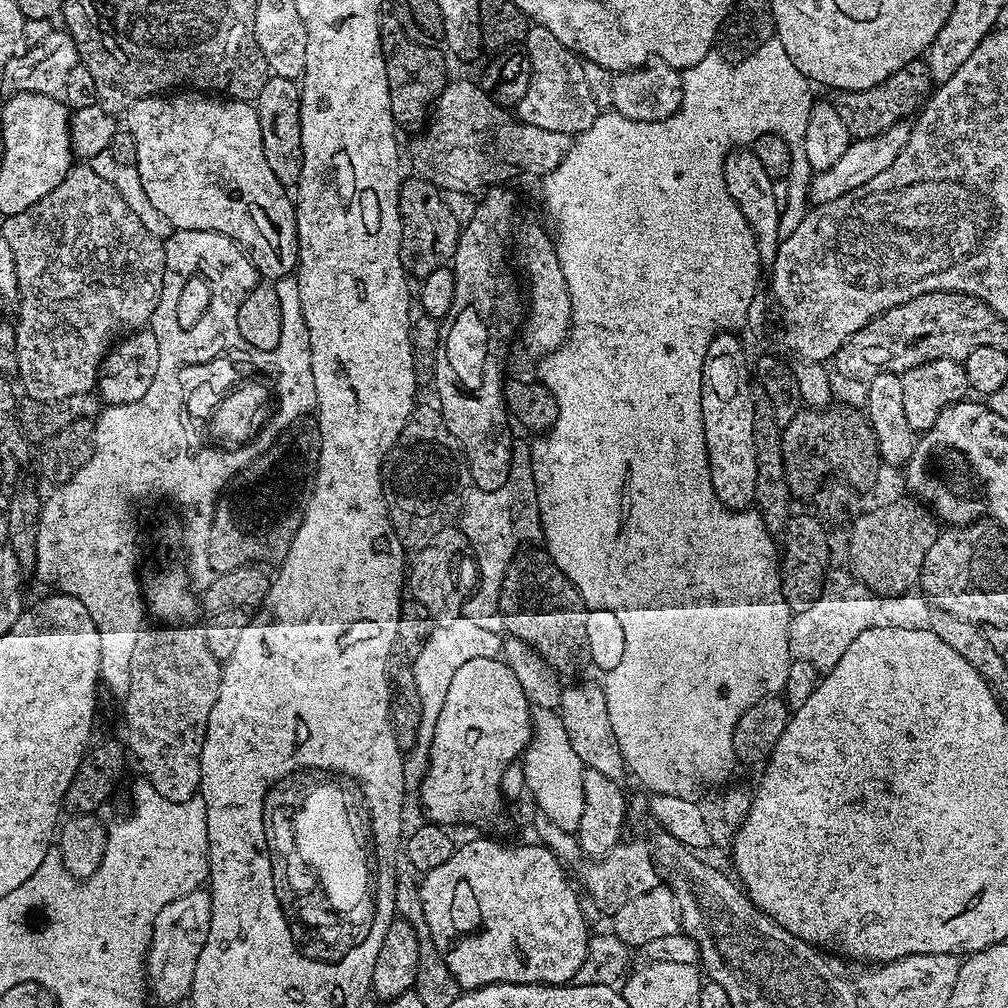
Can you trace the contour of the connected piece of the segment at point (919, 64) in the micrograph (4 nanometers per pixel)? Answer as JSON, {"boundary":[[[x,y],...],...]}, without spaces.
{"boundary":[[[923,59],[912,60],[906,66],[894,70],[890,78],[878,82],[878,86],[866,90],[840,92],[834,103],[838,114],[842,114],[842,122],[846,122],[855,139],[861,140],[874,134],[882,134],[882,130],[901,123],[908,115],[911,117],[923,105],[933,88],[934,81],[927,63]]]}

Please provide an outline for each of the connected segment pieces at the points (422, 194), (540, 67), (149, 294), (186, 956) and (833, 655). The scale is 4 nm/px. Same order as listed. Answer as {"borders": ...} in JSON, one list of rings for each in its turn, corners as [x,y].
{"borders":[[[[408,174],[401,179],[398,194],[400,207],[400,261],[409,277],[423,278],[451,261],[458,246],[461,226],[450,214],[444,192],[420,176]]],[[[541,24],[529,27],[522,41],[522,51],[530,62],[530,86],[526,86],[526,94],[522,94],[514,106],[516,119],[541,130],[558,130],[558,134],[571,137],[590,130],[596,121],[598,107],[581,57],[562,46],[557,36]]],[[[84,162],[77,163],[71,168],[66,178],[62,178],[62,182],[58,182],[58,186],[54,186],[54,190],[46,194],[46,198],[34,202],[30,210],[22,210],[22,214],[5,216],[2,223],[4,223],[2,231],[6,234],[6,242],[10,242],[10,251],[14,253],[14,266],[18,266],[20,324],[15,325],[15,330],[18,346],[18,384],[23,395],[29,400],[61,400],[70,398],[70,394],[93,391],[100,379],[100,365],[104,362],[105,353],[111,349],[114,338],[131,333],[133,330],[143,329],[152,319],[154,310],[158,306],[164,277],[164,240],[152,236],[151,232],[142,226],[138,215],[134,214],[123,200],[122,194]]],[[[203,887],[195,888],[190,894],[182,894],[182,898],[174,898],[170,906],[162,906],[158,910],[158,918],[154,918],[152,923],[148,956],[144,959],[146,988],[153,1001],[156,999],[160,1004],[176,1004],[191,993],[198,954],[202,954],[202,946],[206,946],[206,934],[210,934],[211,913],[212,894]]],[[[833,571],[824,582],[822,594],[806,610],[793,615],[788,627],[788,641],[793,660],[810,662],[817,673],[827,674],[850,650],[850,642],[862,634],[862,630],[877,623],[878,597],[871,592],[851,571]]]]}

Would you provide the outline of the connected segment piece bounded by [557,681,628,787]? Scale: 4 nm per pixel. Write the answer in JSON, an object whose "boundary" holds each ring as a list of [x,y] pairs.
{"boundary":[[[574,682],[561,691],[558,704],[560,724],[565,727],[568,748],[572,749],[577,761],[585,769],[594,769],[623,787],[628,767],[622,754],[620,734],[610,725],[610,714],[606,707],[603,687],[599,683]]]}

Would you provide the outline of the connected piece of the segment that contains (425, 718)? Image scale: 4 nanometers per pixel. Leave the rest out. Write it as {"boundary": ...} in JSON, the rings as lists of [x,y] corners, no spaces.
{"boundary":[[[458,615],[453,620],[440,622],[433,627],[430,638],[415,653],[411,661],[414,670],[414,682],[418,682],[418,698],[422,698],[422,723],[418,726],[418,738],[412,749],[404,757],[404,775],[412,778],[416,772],[416,763],[421,763],[422,753],[434,742],[434,726],[438,723],[438,713],[446,703],[446,694],[450,691],[450,681],[455,672],[470,658],[497,658],[502,652],[501,633],[485,630],[477,626],[471,618]]]}

